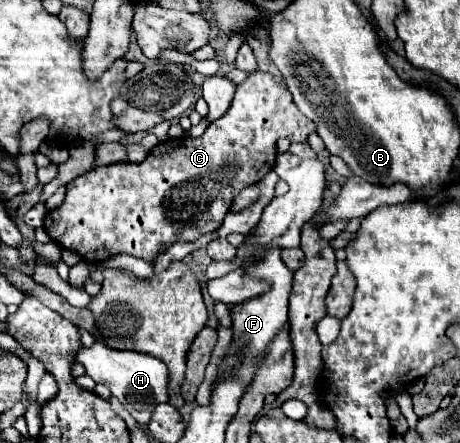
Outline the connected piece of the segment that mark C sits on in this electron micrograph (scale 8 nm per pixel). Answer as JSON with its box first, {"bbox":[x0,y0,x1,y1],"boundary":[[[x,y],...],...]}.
{"bbox":[43,70,317,266],"boundary":[[[255,70],[247,80],[237,84],[231,108],[225,116],[211,122],[203,136],[179,140],[169,138],[157,144],[141,164],[121,162],[99,166],[75,178],[67,184],[63,204],[57,210],[47,212],[43,228],[55,244],[79,254],[93,266],[115,254],[131,254],[153,264],[157,256],[175,242],[195,242],[197,238],[219,230],[233,198],[245,186],[259,182],[273,168],[277,140],[289,138],[289,142],[305,142],[311,132],[317,132],[317,124],[299,112],[285,78],[277,82],[273,74]]]}

